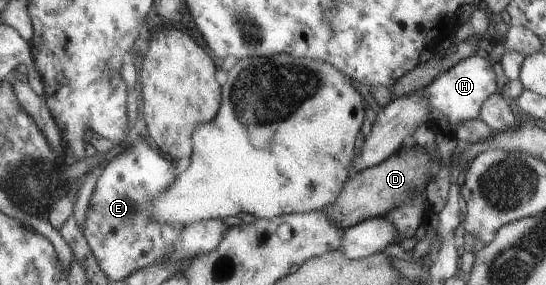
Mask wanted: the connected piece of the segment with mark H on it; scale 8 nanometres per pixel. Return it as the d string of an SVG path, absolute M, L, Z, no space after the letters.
M474 55L460 59L454 63L450 69L442 71L436 75L432 81L422 89L428 101L428 126L437 128L439 118L444 117L449 125L449 135L454 138L457 125L476 119L482 103L496 92L496 77L492 65L483 59Z

